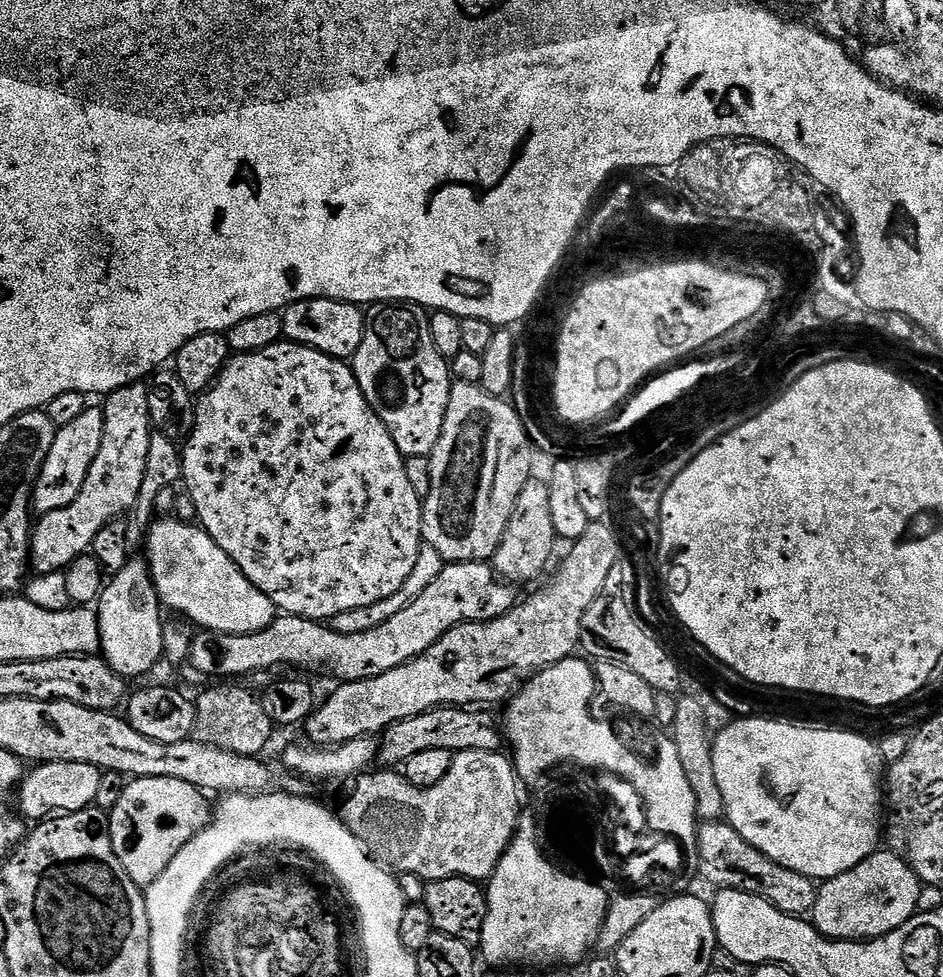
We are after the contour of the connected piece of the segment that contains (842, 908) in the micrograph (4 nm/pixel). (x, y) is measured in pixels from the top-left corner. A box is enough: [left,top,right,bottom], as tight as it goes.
[806,854,917,944]

